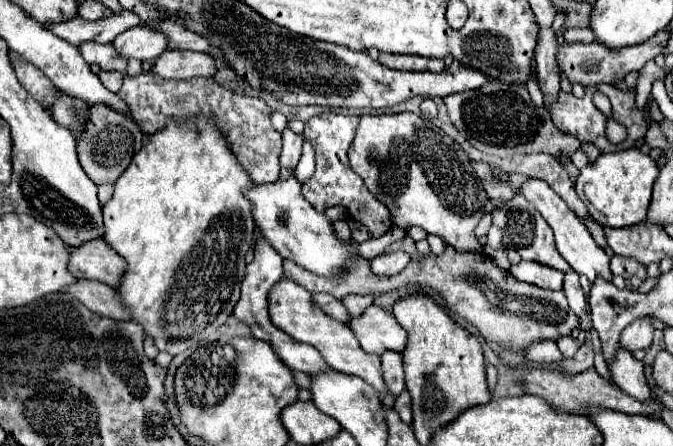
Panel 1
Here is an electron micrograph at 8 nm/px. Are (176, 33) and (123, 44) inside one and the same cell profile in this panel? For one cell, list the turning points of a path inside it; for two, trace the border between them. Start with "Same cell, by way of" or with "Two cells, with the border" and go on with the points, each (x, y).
Two cells, with the border (147, 22), (148, 27), (153, 27), (156, 31), (161, 31), (162, 35), (168, 38), (168, 49)

